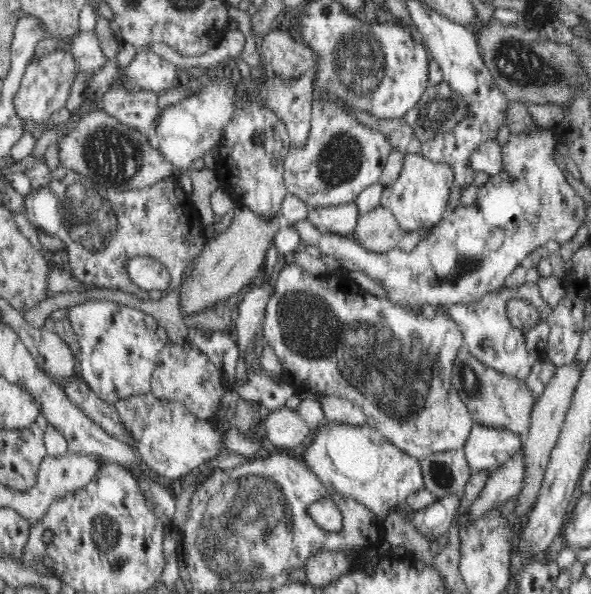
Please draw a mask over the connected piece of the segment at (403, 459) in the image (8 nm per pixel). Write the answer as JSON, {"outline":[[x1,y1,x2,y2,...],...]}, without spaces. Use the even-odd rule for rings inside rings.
{"outline":[[328,422,318,428,311,444,298,455,330,492,357,500,377,518,385,518,400,502,425,488,419,459,394,446,368,424,352,426]]}

